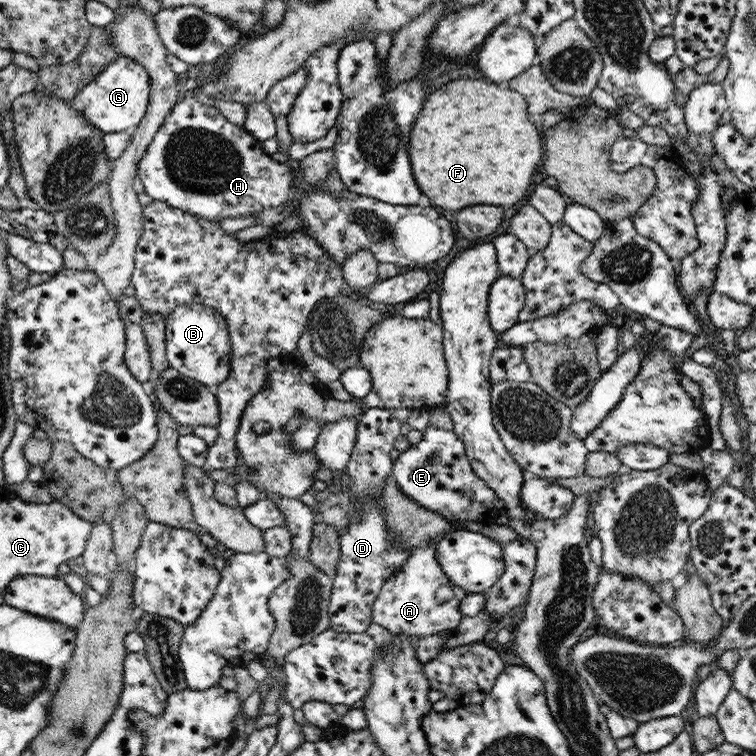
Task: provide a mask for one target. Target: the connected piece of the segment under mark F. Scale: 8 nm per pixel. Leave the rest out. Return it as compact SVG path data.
M472 78L452 80L426 96L424 106L412 126L408 154L414 178L434 206L444 210L460 210L470 204L512 206L526 196L528 184L544 150L538 128L528 122L526 106L528 104L520 94L500 90L492 82Z

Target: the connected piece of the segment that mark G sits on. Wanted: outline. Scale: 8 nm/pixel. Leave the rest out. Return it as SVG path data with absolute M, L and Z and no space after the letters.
M120 55L68 102L71 108L83 114L92 126L105 135L137 128L150 108L150 92L151 77L146 67L133 58Z

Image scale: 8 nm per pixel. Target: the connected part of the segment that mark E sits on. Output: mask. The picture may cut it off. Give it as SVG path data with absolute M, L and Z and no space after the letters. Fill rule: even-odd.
M425 428L420 442L410 445L394 461L392 476L401 491L414 502L440 513L451 522L482 520L493 522L506 512L506 506L495 490L488 487L472 468L465 453L465 444L453 430Z

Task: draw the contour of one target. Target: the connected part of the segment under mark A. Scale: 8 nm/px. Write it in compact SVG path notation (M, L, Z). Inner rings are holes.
M416 547L399 570L392 573L392 576L382 585L374 601L372 607L374 623L380 624L392 634L407 636L415 634L421 638L444 632L444 630L454 632L455 628L458 628L464 617L459 609L460 603L467 592L450 582L436 560L436 551L435 547L420 549ZM448 586L452 587L455 597L436 600L436 592Z

